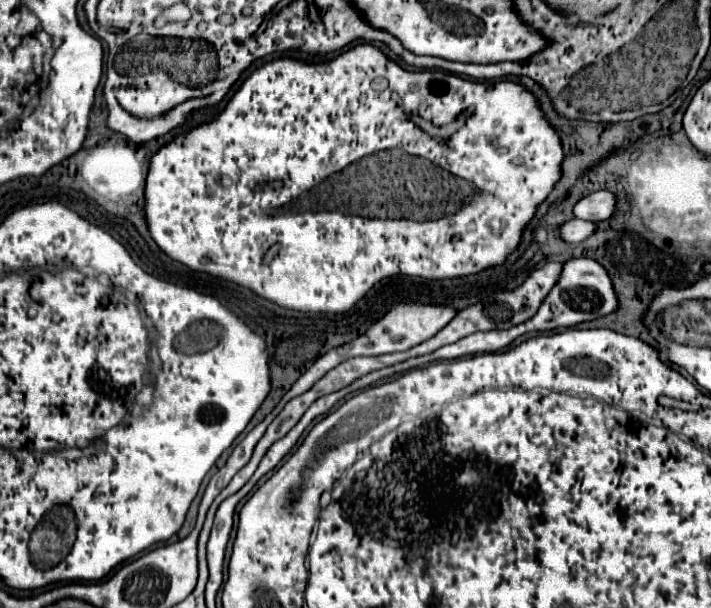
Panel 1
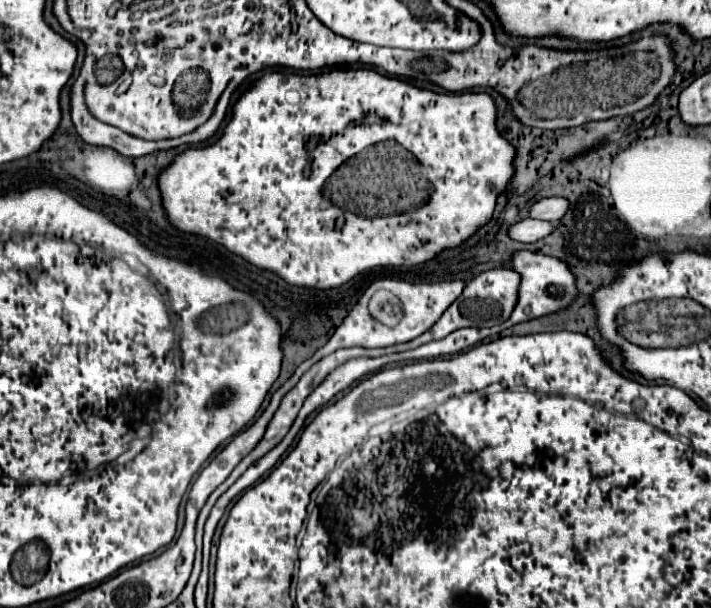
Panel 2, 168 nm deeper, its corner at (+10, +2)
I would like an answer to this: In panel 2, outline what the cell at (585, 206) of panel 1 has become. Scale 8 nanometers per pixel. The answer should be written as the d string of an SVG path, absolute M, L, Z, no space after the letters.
M550 197L550 199L540 199L538 203L534 203L534 207L530 209L530 217L558 221L562 219L562 215L566 215L566 211L570 211L570 203L566 203L566 199Z

